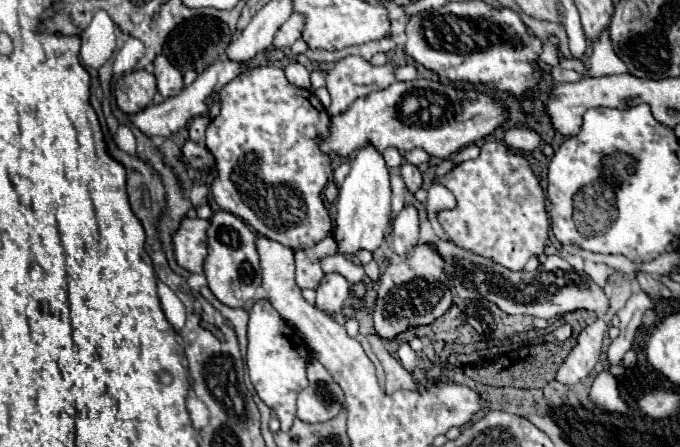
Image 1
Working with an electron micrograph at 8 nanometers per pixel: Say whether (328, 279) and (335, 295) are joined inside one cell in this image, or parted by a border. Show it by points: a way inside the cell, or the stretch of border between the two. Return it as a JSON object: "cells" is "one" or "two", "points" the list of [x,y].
{"cells":"one","points":[[334,286]]}

